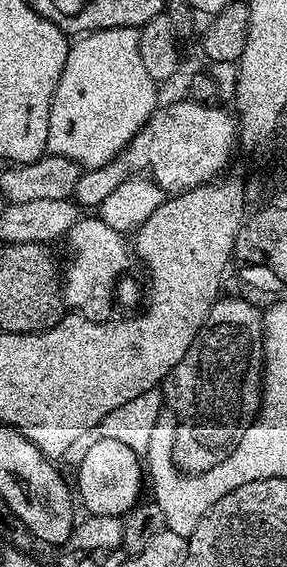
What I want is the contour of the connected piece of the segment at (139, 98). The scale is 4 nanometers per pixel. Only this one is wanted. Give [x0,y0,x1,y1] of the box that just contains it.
[46,26,160,168]

